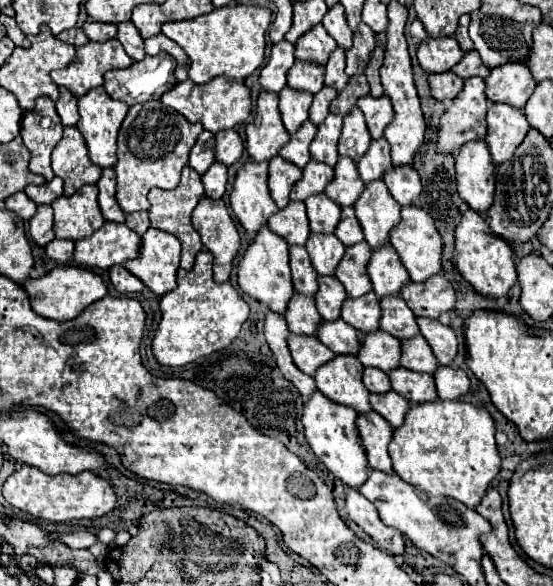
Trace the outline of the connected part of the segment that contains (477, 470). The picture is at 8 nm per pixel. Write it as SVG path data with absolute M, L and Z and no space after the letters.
M440 398L434 402L416 404L408 410L404 424L394 430L394 438L390 442L390 458L394 464L394 472L404 482L408 482L428 494L456 498L462 504L466 504L468 508L476 510L476 506L488 492L490 482L500 472L500 464L502 464L494 434L496 434L496 424L494 424L492 416L488 414L488 410L484 410L484 408L476 408L462 400L440 400Z

